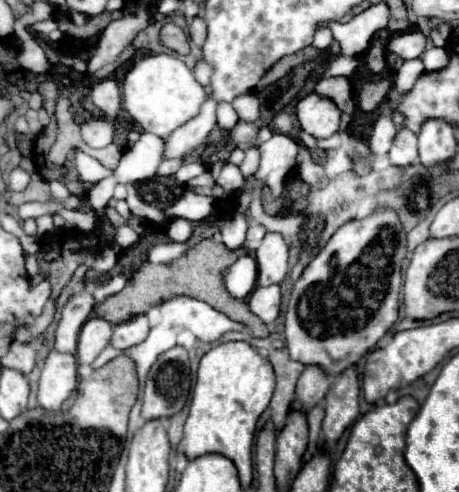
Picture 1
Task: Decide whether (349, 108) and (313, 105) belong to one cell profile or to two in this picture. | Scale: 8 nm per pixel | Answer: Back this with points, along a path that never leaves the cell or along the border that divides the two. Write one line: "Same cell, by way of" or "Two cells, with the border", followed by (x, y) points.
Two cells, with the border (314, 93), (319, 94), (320, 97), (329, 98), (329, 100), (335, 102), (337, 108), (339, 108), (339, 110), (342, 113)

